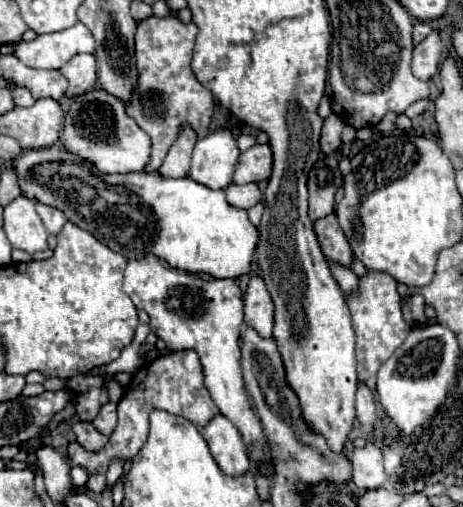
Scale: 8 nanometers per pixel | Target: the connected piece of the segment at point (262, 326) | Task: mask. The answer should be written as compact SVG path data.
M253 276L245 292L245 324L261 338L271 338L273 330L273 300L261 276Z

